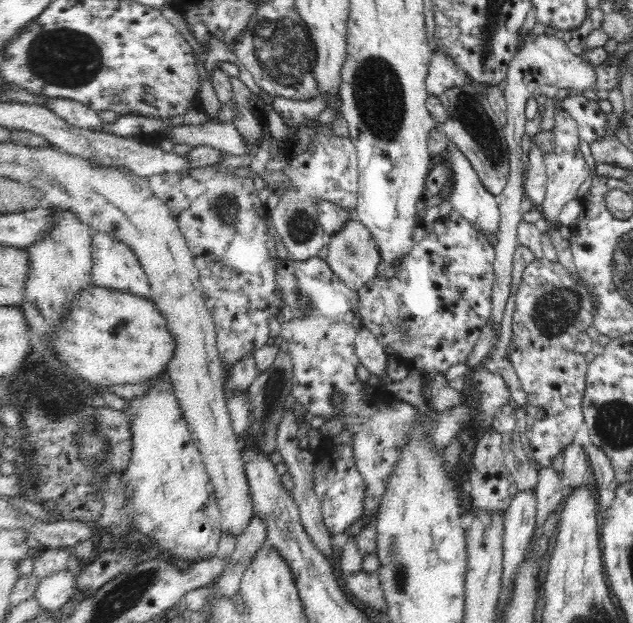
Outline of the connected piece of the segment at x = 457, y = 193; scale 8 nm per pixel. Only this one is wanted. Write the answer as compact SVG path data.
M452 142L446 150L449 152L451 172L455 176L453 191L449 197L452 208L460 212L475 230L482 232L485 237L493 237L500 226L497 196L485 188L468 158Z

